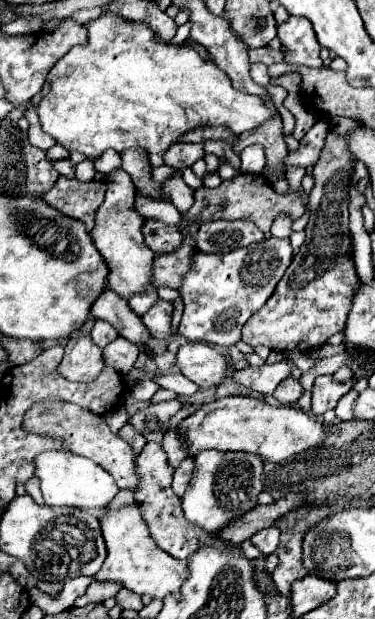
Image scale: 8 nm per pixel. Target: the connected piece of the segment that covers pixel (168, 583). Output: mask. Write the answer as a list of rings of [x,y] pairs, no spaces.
[[[134,504],[122,506],[118,510],[106,506],[104,514],[100,516],[100,528],[106,540],[108,556],[104,560],[104,566],[94,574],[94,580],[112,580],[120,582],[124,588],[136,592],[136,594],[150,594],[152,598],[164,598],[166,594],[176,594],[182,582],[186,580],[186,562],[180,562],[160,550],[156,542],[152,542],[152,536],[148,534],[148,524],[144,522],[140,508]]]

